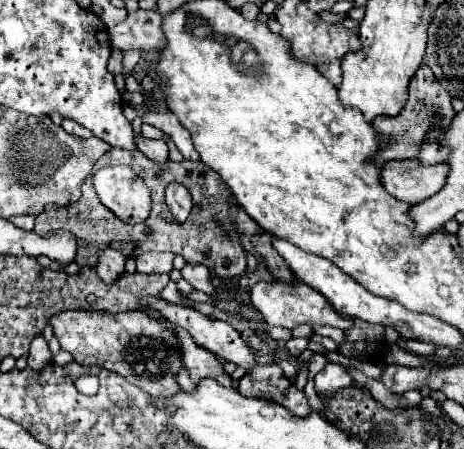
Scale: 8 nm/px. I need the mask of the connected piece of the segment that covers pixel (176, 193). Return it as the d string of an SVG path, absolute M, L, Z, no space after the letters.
M170 183L166 187L166 205L172 213L172 217L178 219L178 223L184 223L184 219L188 219L188 213L192 209L192 197L190 191L186 187L182 187L180 183Z

